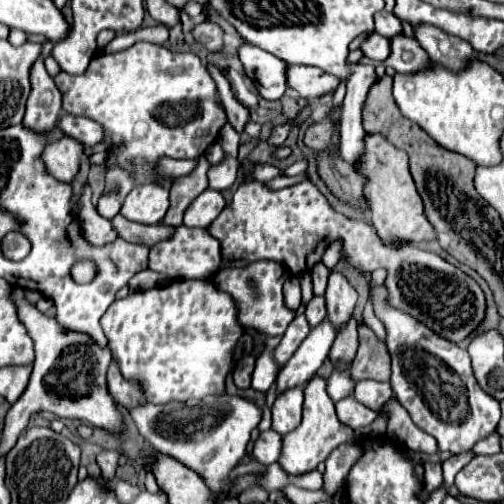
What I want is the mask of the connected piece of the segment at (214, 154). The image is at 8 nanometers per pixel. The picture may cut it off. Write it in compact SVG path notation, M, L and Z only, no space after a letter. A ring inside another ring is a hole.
M219 142L211 144L211 148L207 148L207 152L205 152L205 158L209 160L209 164L211 164L211 166L217 166L217 164L221 164L221 162L225 160L225 152L223 152L221 144L219 144Z

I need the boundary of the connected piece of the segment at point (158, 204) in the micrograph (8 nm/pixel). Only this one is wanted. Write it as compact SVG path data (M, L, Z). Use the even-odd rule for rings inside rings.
M135 184L119 214L139 224L159 224L169 208L169 190L161 184Z

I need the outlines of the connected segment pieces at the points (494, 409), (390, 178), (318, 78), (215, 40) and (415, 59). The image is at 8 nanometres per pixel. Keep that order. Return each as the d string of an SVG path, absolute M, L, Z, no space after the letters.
M369 284L369 290L375 314L387 328L387 350L393 372L391 388L401 406L413 418L415 426L437 440L439 452L451 454L467 452L475 442L493 434L501 418L499 402L479 388L471 372L467 350L435 336L435 332L417 320L411 320L411 316L403 316L403 312L387 308L387 290L383 286L371 288Z
M367 134L357 172L367 178L363 194L371 204L373 226L379 238L387 246L399 246L405 242L421 242L435 238L435 230L427 222L427 216L423 212L423 202L417 196L417 188L409 172L409 158L405 150L391 146L391 142L387 142L385 136L381 134Z
M287 66L287 86L301 94L301 98L313 100L327 92L335 92L339 78L319 72L311 66Z
M203 22L193 28L193 38L201 42L209 52L219 52L223 48L223 30L217 24Z
M399 32L391 38L391 54L383 64L395 68L395 72L409 74L409 72L423 70L425 66L431 64L431 60L427 52L413 38Z

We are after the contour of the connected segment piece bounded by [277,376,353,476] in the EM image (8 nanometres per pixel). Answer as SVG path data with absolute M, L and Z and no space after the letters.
M315 376L305 386L303 422L295 432L289 432L287 436L283 436L283 448L281 448L281 456L277 462L287 476L307 474L307 472L315 470L317 464L323 462L331 454L333 448L337 448L343 442L351 442L351 440L353 440L353 430L347 428L345 424L339 424L339 418L335 414L335 406L325 392L325 380Z

